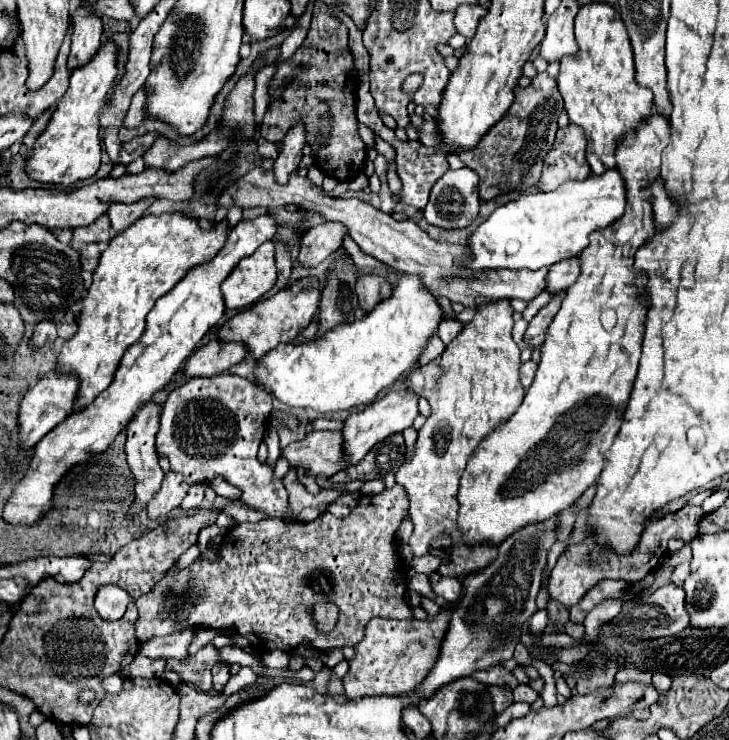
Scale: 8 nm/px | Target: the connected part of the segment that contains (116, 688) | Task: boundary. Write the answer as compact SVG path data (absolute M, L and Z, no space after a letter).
M118 674L111 675L106 677L102 681L102 686L105 691L109 694L118 694L123 689L124 678Z

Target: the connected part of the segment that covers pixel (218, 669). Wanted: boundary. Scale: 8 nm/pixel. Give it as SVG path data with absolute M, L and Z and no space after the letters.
M214 665L212 677L214 677L214 691L220 693L224 689L224 685L228 683L228 679L230 679L230 671L228 671L226 665Z

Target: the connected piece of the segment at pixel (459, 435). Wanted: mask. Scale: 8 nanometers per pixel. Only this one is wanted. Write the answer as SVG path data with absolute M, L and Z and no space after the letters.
M508 299L482 303L476 309L472 321L462 327L458 337L446 345L440 357L436 357L428 365L414 367L408 375L410 389L416 395L426 397L432 407L432 415L418 431L418 443L412 459L406 461L394 475L396 483L400 483L410 497L410 517L414 523L414 533L408 541L408 547L414 557L422 557L426 551L424 545L430 545L430 541L442 531L448 531L452 535L452 543L458 543L462 539L462 533L458 531L458 525L456 525L456 515L458 515L456 493L458 493L458 483L464 473L464 467L472 451L476 449L476 445L482 441L482 437L494 431L494 427L498 427L506 417L514 415L514 411L524 399L524 389L520 385L520 371L518 371L520 347L512 339L512 325L514 325L512 315L514 315L514 309Z

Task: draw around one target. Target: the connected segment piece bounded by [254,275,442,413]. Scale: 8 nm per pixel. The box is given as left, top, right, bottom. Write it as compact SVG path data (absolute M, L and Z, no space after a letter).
M404 275L392 297L378 303L360 321L340 325L310 343L278 345L258 361L254 373L268 393L290 407L332 413L372 403L382 389L392 387L406 369L416 365L428 337L436 333L440 315L442 309L422 279Z

